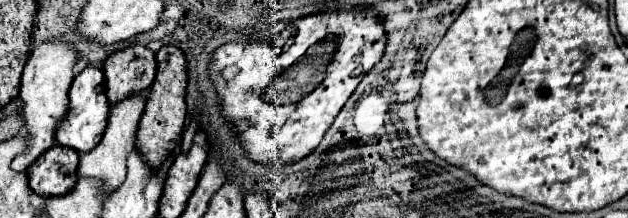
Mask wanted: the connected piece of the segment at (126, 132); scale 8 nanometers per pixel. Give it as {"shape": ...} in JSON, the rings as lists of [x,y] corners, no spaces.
{"shape":[[[131,96],[129,100],[111,106],[111,116],[107,120],[107,132],[103,134],[103,140],[91,152],[79,156],[79,168],[77,168],[79,178],[103,180],[105,192],[113,192],[123,184],[127,174],[127,156],[135,150],[135,128],[139,124],[143,108],[145,108],[143,96]]]}

